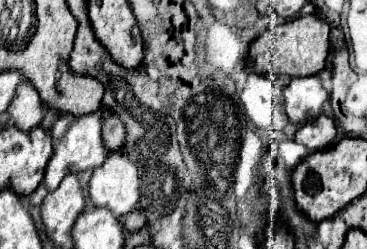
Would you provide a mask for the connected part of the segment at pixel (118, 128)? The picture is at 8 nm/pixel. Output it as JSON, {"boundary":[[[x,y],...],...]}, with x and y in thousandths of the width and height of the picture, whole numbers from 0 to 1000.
{"boundary":[[[294,466],[283,474],[283,514],[278,514],[278,562],[283,562],[283,586],[305,610],[327,602],[332,578],[338,578],[338,554],[343,554],[343,514],[332,498],[332,482],[322,466]]]}

